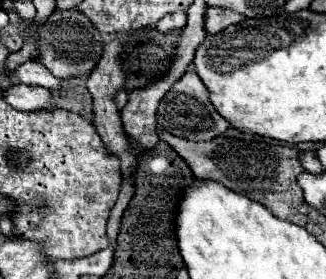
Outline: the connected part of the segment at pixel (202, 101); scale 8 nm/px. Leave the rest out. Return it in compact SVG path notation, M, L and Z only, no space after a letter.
M187 71L161 99L157 109L157 125L171 135L189 139L189 141L211 141L225 133L231 125L225 121L209 101L209 91L195 71Z

